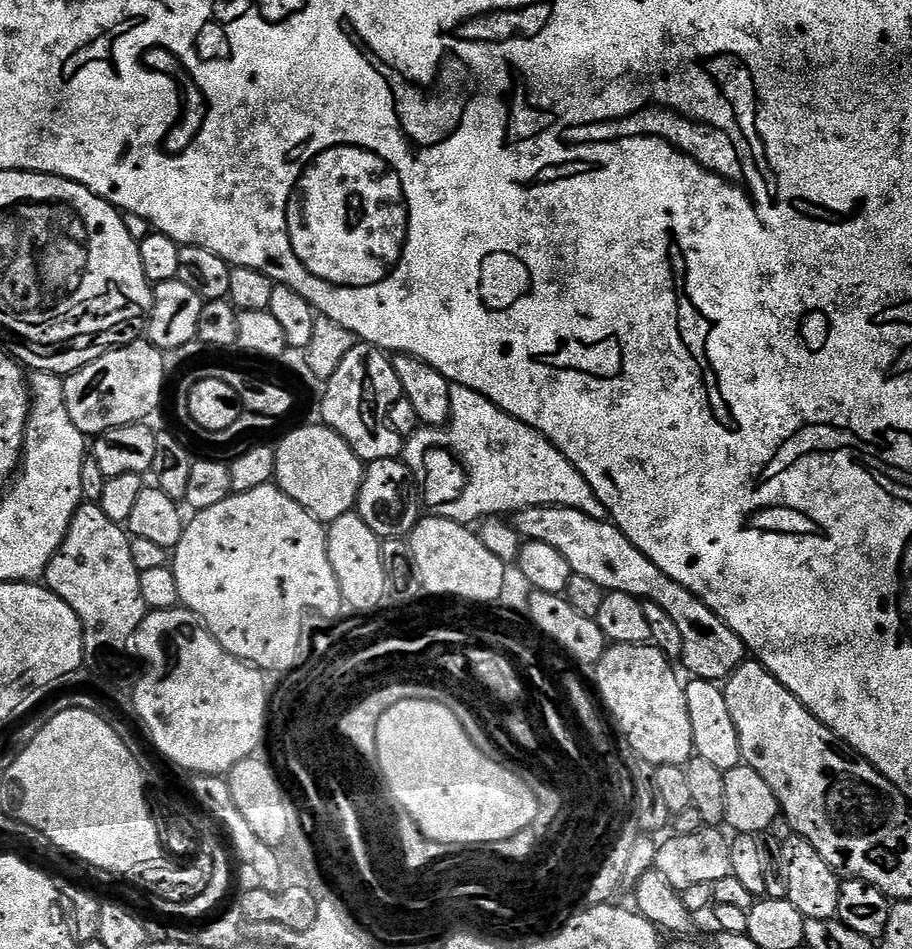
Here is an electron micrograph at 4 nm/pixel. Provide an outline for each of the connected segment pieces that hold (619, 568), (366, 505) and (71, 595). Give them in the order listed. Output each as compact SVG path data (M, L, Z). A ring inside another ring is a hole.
M549 506L519 509L510 523L525 541L554 546L554 550L570 562L575 575L590 578L590 582L597 583L606 592L629 593L647 603L662 606L681 631L682 663L692 671L695 679L723 682L739 664L744 663L746 649L742 638L738 638L728 624L692 591L663 574L611 521L590 518L582 514L582 510Z
M403 459L374 460L365 467L355 511L381 538L400 538L411 533L414 525L422 519L422 492Z
M84 502L74 514L66 538L48 563L42 580L47 588L58 594L58 598L62 598L62 602L66 602L66 606L70 606L70 610L74 610L74 614L78 614L78 622L82 622L84 648L104 648L104 644L117 644L123 649L127 640L129 643L135 637L138 626L150 611L148 603L142 598L140 573L138 566L134 566L134 558L130 558L129 533L121 525L110 522L99 503Z

